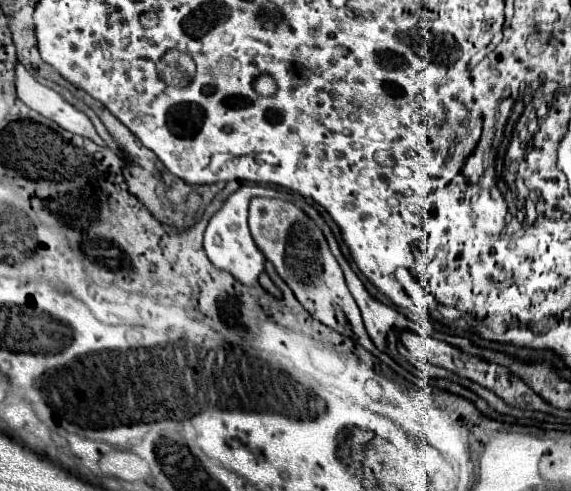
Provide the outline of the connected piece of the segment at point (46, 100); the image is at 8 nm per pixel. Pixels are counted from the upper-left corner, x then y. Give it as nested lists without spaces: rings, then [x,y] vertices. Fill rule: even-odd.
[[[16,63],[16,89],[18,89],[18,97],[30,109],[34,109],[40,115],[56,121],[66,131],[72,131],[72,133],[82,135],[82,137],[88,137],[90,141],[94,141],[100,147],[106,145],[102,141],[102,137],[96,133],[96,129],[94,129],[94,125],[92,125],[92,121],[88,119],[86,113],[82,113],[80,109],[76,109],[72,103],[68,103],[54,89],[50,89],[46,85],[40,85],[24,69],[22,63]]]

